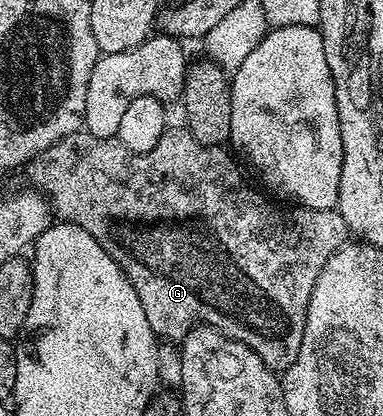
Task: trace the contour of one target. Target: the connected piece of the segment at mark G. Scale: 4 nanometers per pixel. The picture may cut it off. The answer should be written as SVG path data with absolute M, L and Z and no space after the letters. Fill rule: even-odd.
M80 129L74 131L72 135L58 139L50 149L34 160L30 168L32 169L31 179L36 183L32 184L45 196L50 210L60 220L75 223L81 229L85 229L85 233L89 233L89 237L93 237L93 241L97 241L97 245L101 245L101 249L105 249L105 253L109 253L109 257L117 261L117 265L133 285L141 301L141 309L145 309L149 329L153 329L153 333L160 340L182 341L196 325L216 327L231 339L249 345L249 349L253 349L253 353L257 353L257 357L265 361L269 370L282 373L293 365L293 361L297 361L297 353L301 349L301 337L305 337L305 321L309 313L309 299L313 297L313 285L317 285L317 277L321 269L325 269L329 257L333 257L333 253L337 253L339 248L348 242L349 232L338 210L309 209L298 205L278 207L277 204L270 203L262 195L264 194L262 190L254 191L247 184L242 169L235 164L236 156L230 150L227 150L228 152L223 150L227 149L222 146L201 145L201 141L193 138L191 132L186 129L180 129L180 131L168 129L164 131L161 141L153 145L153 149L145 153L133 153L124 143L115 139L93 137L93 133Z

